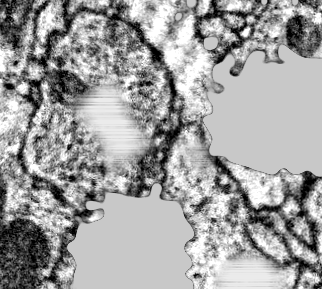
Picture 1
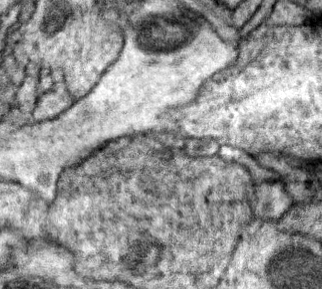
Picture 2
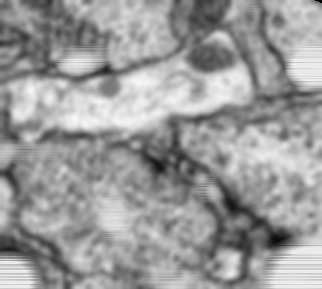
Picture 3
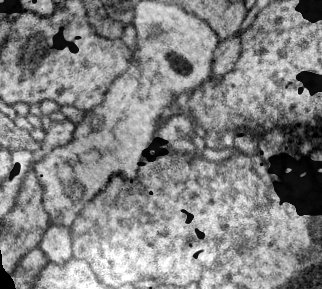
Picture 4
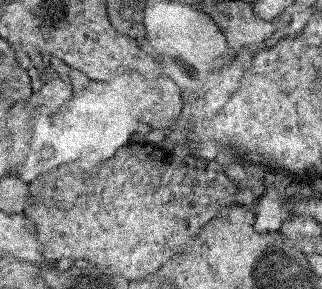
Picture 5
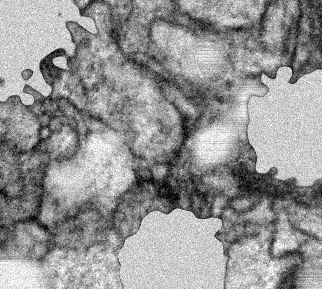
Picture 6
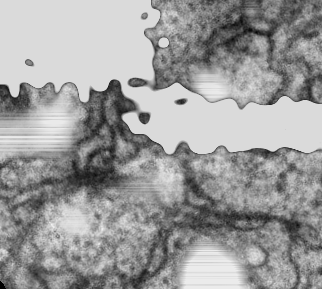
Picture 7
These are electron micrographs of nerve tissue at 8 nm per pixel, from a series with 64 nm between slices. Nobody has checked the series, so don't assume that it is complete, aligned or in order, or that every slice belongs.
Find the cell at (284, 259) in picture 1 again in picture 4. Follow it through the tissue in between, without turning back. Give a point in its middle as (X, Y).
(229, 50)

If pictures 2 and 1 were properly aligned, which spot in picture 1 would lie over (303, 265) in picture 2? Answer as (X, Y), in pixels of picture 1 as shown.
(33, 257)

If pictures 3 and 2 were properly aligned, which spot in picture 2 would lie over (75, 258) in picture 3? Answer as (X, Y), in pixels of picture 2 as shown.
(150, 284)

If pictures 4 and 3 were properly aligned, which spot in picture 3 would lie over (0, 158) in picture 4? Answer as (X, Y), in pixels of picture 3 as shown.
(5, 53)

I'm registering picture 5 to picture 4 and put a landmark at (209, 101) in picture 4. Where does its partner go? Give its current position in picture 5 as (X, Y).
(208, 113)

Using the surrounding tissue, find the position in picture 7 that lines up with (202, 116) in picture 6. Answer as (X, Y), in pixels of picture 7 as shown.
(184, 202)

